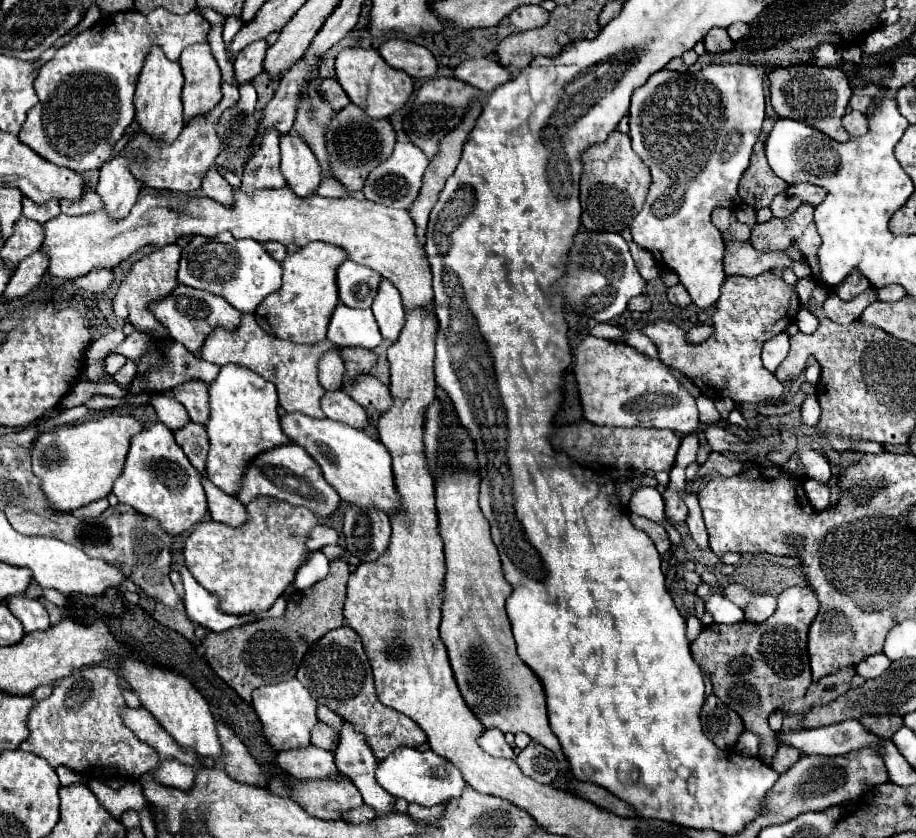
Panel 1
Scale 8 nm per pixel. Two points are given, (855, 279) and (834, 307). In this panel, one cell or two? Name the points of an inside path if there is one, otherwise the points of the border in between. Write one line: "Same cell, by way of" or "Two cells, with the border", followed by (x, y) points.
Two cells, with the border (834, 290), (835, 293), (839, 296), (839, 298), (844, 300), (844, 302), (850, 302), (857, 296), (863, 295), (867, 290), (870, 290), (872, 287)

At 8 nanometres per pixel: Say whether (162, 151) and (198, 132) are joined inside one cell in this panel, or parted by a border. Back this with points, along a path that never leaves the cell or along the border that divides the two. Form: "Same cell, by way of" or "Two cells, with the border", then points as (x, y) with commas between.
Same cell, by way of (166, 151)

